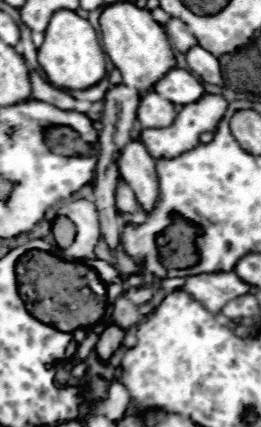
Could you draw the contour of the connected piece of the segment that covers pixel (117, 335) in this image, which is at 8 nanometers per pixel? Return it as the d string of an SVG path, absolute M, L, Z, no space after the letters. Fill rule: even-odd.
M108 324L106 330L100 334L98 342L96 342L96 354L102 360L108 360L122 344L124 338L124 330L118 324Z

